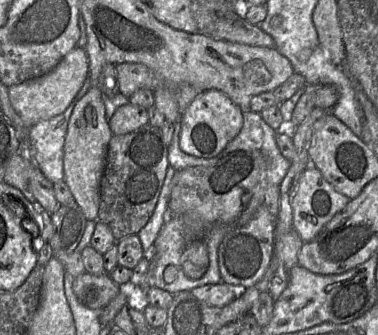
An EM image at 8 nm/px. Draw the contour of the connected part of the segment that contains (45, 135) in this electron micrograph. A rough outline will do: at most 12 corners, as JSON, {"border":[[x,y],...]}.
{"border":[[88,75],[62,114],[28,130],[27,155],[52,183],[64,181],[64,144]]}

